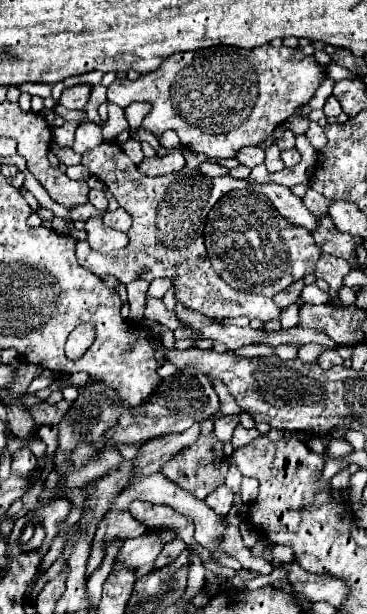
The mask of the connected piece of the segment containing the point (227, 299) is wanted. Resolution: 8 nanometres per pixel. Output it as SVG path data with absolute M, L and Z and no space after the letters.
M303 134L297 136L297 150L302 158L295 167L269 174L262 163L251 170L247 180L237 180L231 178L229 174L219 178L207 178L187 166L181 172L173 172L169 176L149 178L137 170L137 166L121 152L117 144L103 142L101 148L83 154L83 164L91 170L93 176L107 184L111 194L117 198L119 206L131 214L133 224L129 228L129 248L121 252L111 252L109 256L101 256L93 252L87 242L77 242L79 264L97 274L99 278L111 274L123 284L129 284L137 278L145 278L149 282L155 278L171 278L173 286L177 288L175 294L177 302L185 304L185 308L201 312L207 318L221 320L247 316L249 320L261 320L263 324L279 320L281 308L275 306L271 298L265 298L261 294L239 292L217 276L205 252L203 226L213 204L229 190L247 188L247 182L249 186L275 182L288 188L297 184L306 185L308 181L306 170L308 166L315 164L317 150L307 142Z

